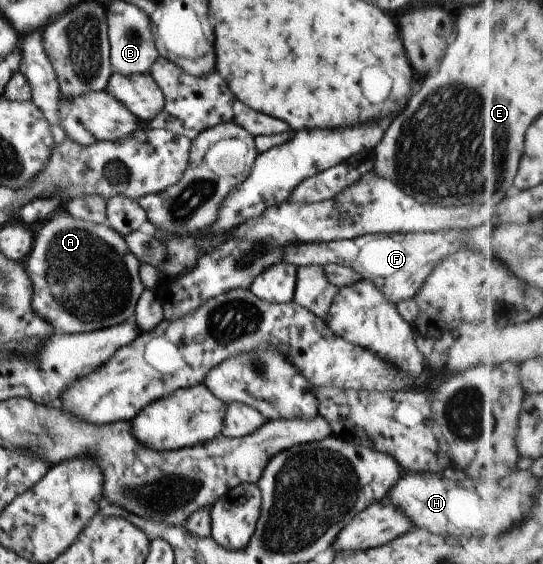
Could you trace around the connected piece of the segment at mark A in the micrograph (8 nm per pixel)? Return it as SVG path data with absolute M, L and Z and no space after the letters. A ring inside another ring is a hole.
M63 212L51 218L37 232L33 248L22 263L33 286L33 312L51 324L55 334L81 334L123 322L136 324L136 304L146 289L139 278L141 263L129 250L123 235L115 232L108 224L82 221Z

